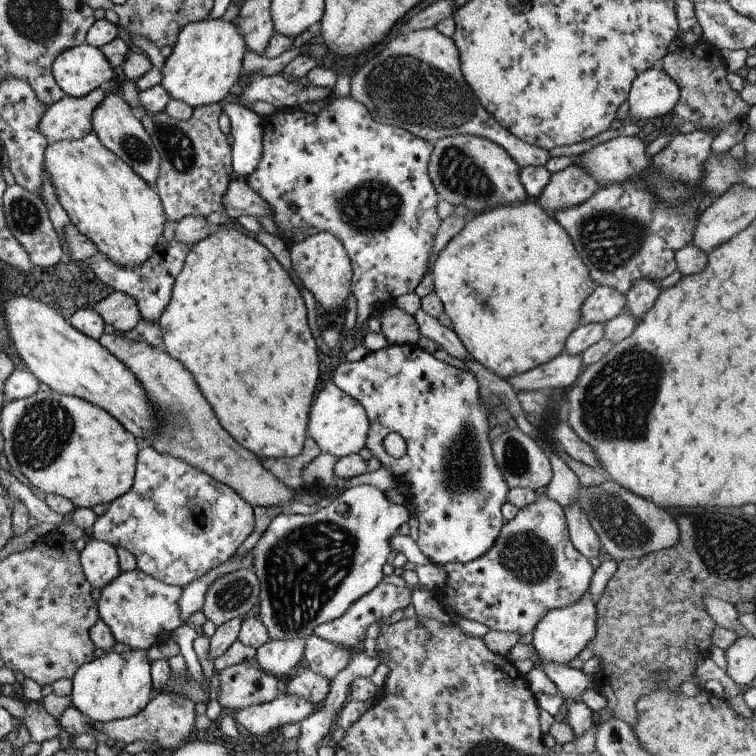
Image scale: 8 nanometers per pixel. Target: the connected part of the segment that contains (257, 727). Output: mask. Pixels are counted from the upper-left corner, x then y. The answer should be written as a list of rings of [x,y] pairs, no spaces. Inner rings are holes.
[[[292,693],[279,694],[274,700],[245,709],[234,710],[233,721],[241,730],[253,735],[279,732],[286,723],[300,722],[310,716],[316,706]]]

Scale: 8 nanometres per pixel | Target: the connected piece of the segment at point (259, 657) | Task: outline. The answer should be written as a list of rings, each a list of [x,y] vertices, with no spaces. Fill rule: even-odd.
[[[303,637],[285,641],[269,640],[256,650],[255,660],[261,670],[273,677],[293,673],[302,660],[304,640]]]

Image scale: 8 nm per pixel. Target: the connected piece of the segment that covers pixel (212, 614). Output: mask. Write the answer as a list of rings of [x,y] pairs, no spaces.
[[[252,568],[217,578],[205,592],[201,613],[215,627],[243,617],[258,603],[259,582]]]

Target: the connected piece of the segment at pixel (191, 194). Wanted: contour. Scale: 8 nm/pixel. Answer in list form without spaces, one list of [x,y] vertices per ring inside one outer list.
[[[133,82],[122,83],[121,88],[159,156],[159,173],[153,187],[166,219],[175,224],[188,215],[207,217],[211,212],[223,213],[222,197],[235,176],[230,164],[230,146],[218,128],[218,117],[222,113],[219,104],[196,107],[189,121],[177,121],[163,111],[147,115],[139,105],[139,91]]]

